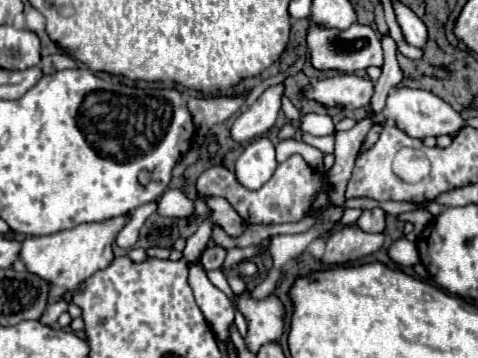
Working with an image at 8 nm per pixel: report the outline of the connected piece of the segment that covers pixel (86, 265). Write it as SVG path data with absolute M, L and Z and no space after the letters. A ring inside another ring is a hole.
M115 217L103 223L83 223L67 231L59 231L45 237L27 237L21 243L19 259L25 263L25 269L45 281L49 281L49 303L65 299L71 303L73 293L83 285L87 277L105 269L113 261L111 243L127 223L127 217Z

